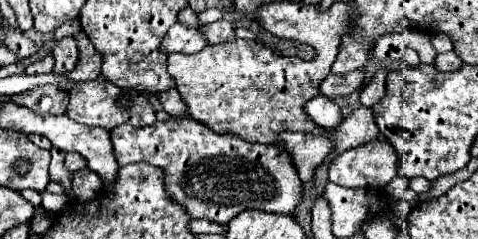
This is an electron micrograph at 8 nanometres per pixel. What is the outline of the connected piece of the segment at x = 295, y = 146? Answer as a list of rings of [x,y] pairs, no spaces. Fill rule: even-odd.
[[[286,132],[282,134],[282,142],[286,150],[292,154],[292,162],[302,178],[302,182],[310,182],[314,176],[314,170],[322,164],[322,160],[332,150],[330,140],[326,136],[306,136],[306,134],[294,134]]]

